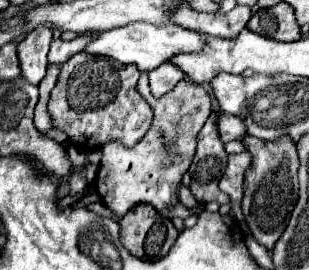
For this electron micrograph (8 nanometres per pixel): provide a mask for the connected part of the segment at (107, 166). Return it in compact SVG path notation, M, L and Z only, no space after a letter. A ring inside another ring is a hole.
M146 74L140 76L136 88L154 112L152 126L132 148L122 148L122 142L108 142L102 148L102 160L94 180L96 192L102 202L120 216L124 216L138 202L148 202L156 210L178 202L178 184L182 182L182 174L188 170L194 156L198 132L212 112L210 96L206 94L206 90L186 80L180 80L174 90L160 98L154 98L150 94Z

